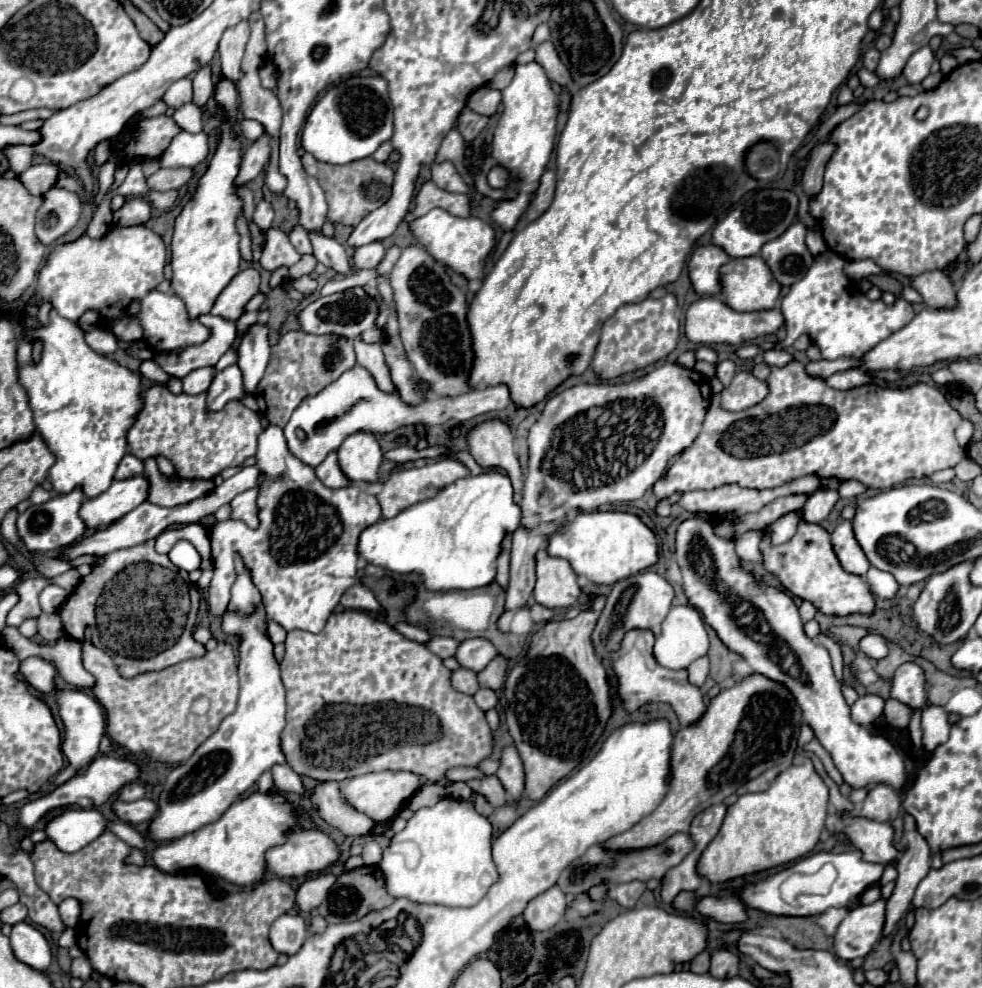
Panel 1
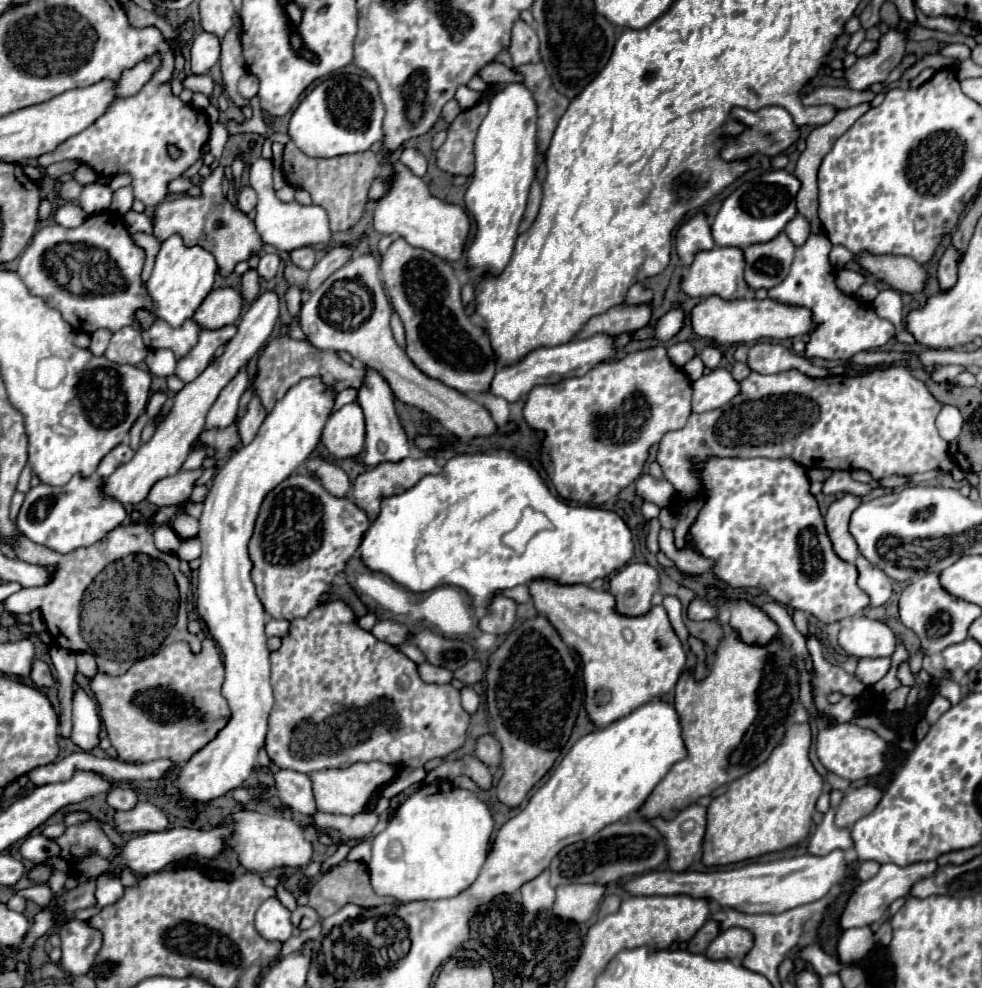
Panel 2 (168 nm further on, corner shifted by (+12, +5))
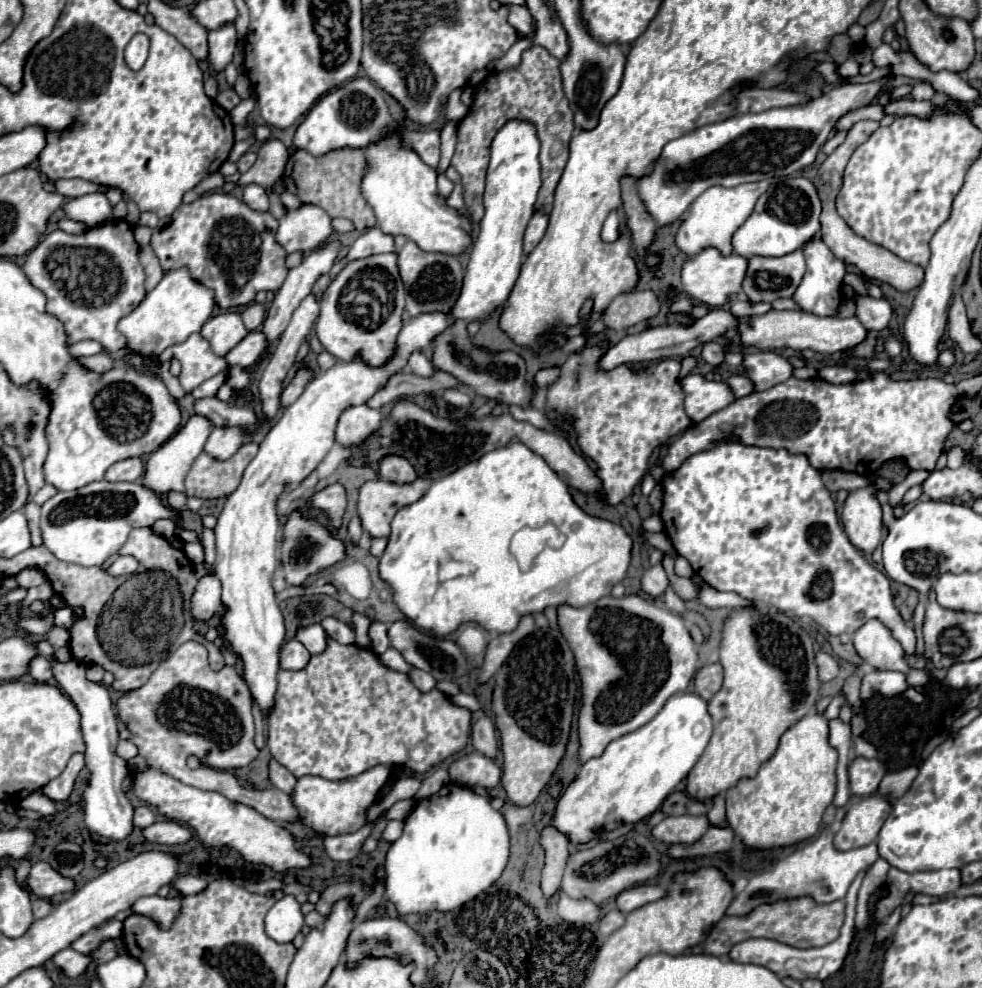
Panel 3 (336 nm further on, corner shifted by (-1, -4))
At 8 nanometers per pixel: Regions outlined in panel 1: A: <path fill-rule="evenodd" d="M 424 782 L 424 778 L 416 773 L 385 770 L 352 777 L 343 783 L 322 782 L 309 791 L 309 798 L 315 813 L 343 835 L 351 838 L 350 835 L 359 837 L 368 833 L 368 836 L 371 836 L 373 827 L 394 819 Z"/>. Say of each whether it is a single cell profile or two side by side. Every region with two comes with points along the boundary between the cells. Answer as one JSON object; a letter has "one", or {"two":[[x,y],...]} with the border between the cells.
{"A":{"two":[[341,783],[340,790],[344,798],[358,810],[364,812],[375,824]]}}

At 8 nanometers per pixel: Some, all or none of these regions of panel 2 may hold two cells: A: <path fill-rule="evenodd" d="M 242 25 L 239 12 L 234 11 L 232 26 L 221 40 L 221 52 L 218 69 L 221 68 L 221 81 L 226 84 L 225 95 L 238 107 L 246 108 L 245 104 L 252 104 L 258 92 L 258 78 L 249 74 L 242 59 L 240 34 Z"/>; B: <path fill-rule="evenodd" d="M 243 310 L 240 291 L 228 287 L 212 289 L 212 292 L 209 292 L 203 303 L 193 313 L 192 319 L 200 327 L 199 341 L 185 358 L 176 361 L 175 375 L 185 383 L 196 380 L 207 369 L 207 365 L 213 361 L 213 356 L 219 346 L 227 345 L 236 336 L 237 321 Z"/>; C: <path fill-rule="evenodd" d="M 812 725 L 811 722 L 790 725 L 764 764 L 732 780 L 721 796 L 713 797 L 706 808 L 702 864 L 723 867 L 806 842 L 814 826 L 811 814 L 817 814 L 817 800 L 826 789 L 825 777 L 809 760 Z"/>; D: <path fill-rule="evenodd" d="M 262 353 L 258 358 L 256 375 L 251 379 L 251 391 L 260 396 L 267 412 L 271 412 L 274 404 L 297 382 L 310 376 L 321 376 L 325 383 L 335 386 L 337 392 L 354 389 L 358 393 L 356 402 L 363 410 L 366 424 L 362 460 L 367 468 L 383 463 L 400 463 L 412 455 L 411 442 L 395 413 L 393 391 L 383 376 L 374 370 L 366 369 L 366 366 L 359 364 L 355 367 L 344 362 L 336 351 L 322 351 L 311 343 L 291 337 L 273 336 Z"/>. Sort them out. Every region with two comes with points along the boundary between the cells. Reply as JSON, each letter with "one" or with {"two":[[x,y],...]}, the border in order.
{"A":{"two":[[246,71],[237,81],[236,87],[241,95],[252,100]]},"B":{"two":[[236,324],[230,323],[218,329],[200,329]]},"C":"one","D":{"two":[[367,369],[363,383],[357,392]]}}

